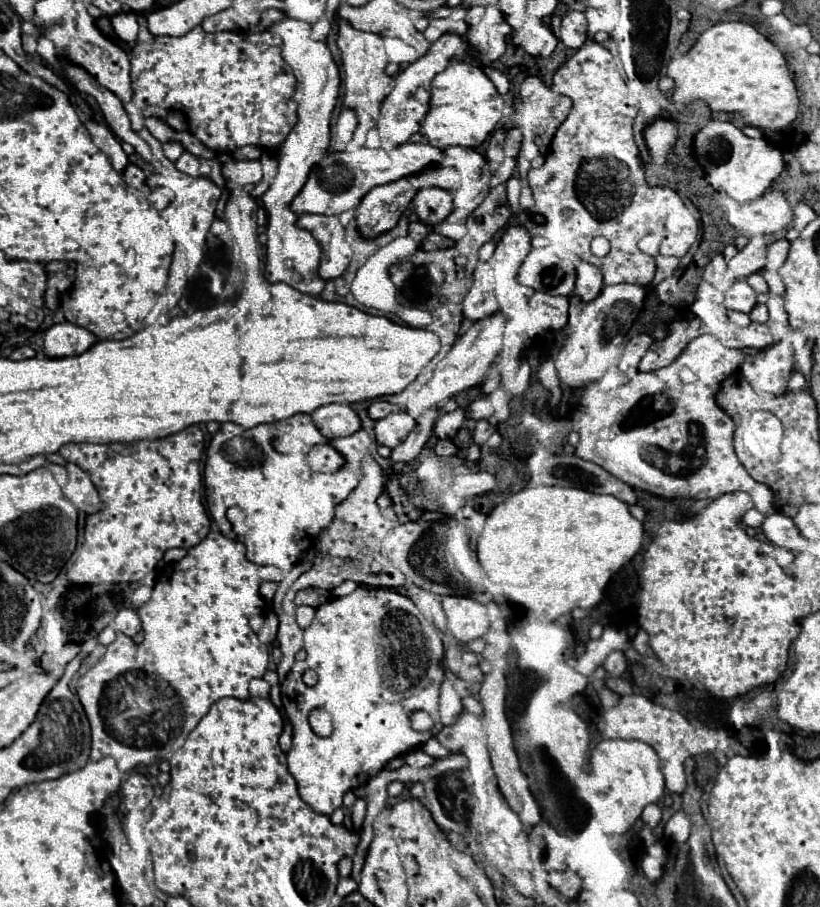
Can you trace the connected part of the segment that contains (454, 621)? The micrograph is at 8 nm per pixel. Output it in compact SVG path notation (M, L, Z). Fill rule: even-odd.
M444 597L444 613L448 617L448 631L460 641L470 643L476 637L484 637L490 627L486 607L470 597Z

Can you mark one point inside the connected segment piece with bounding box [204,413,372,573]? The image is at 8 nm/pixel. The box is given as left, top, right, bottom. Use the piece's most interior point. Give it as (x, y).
(287, 505)

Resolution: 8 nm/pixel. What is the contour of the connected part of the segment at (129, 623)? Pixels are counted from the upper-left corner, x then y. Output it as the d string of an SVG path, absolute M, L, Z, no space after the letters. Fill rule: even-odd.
M122 609L122 611L116 615L116 619L114 619L114 623L112 623L110 627L112 627L116 633L124 633L124 635L132 637L134 633L138 633L138 631L142 629L142 621L140 621L136 609Z

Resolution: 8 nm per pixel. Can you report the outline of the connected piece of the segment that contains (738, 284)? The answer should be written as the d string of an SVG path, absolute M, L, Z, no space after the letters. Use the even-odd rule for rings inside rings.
M736 279L732 287L726 291L724 305L732 311L744 311L750 313L752 305L756 303L756 291L748 285L746 279Z

